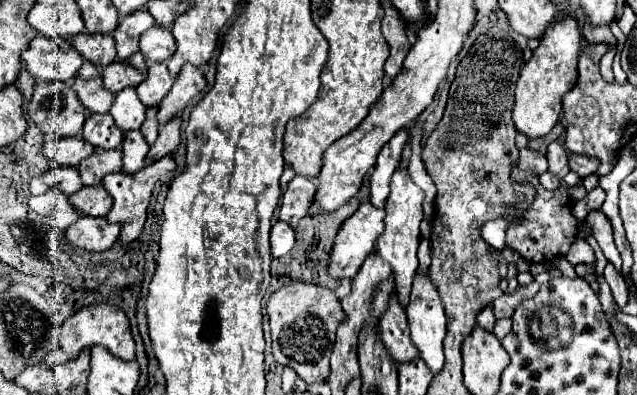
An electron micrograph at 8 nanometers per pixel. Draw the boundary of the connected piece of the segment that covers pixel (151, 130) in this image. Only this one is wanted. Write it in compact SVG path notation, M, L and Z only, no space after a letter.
M147 108L147 118L141 124L141 132L147 140L147 144L151 146L157 138L157 130L159 130L159 122L157 122L157 108Z

